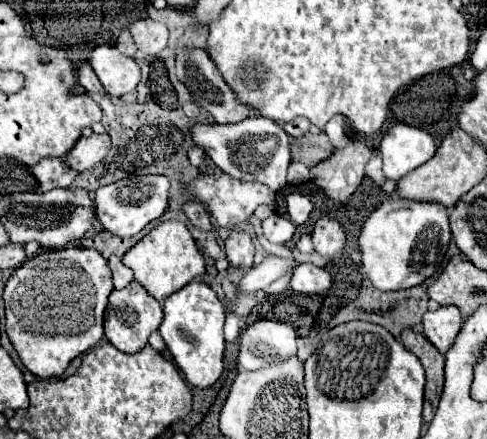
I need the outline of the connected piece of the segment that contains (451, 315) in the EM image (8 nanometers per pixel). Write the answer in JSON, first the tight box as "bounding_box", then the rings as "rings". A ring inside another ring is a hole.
{"bounding_box":[422,307,462,353],"rings":[[[440,307],[436,311],[428,311],[422,315],[422,325],[424,325],[424,337],[442,353],[454,345],[460,329],[462,329],[462,315],[460,311],[452,307]]]}

